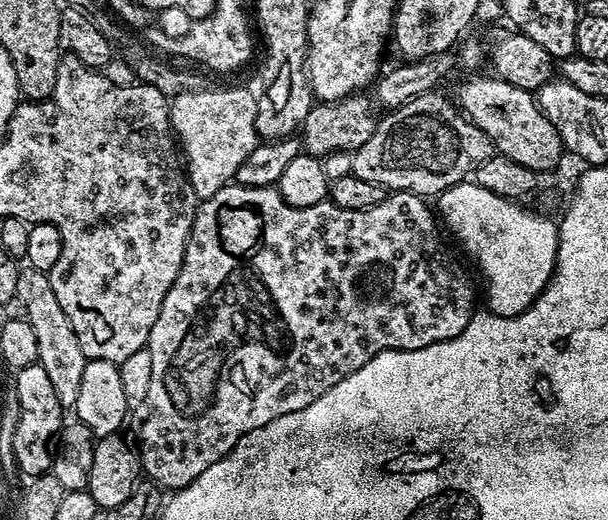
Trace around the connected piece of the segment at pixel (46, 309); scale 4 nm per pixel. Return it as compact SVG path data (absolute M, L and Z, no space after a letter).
M29 264L23 265L16 280L17 301L22 302L24 317L32 324L32 332L36 332L38 348L37 365L48 372L48 380L56 388L56 396L64 408L73 408L76 395L80 393L80 379L84 376L84 368L88 361L87 351L80 344L68 316L64 316L64 308L60 308L60 300L56 300L56 292L52 292L50 275L47 271L38 270Z

